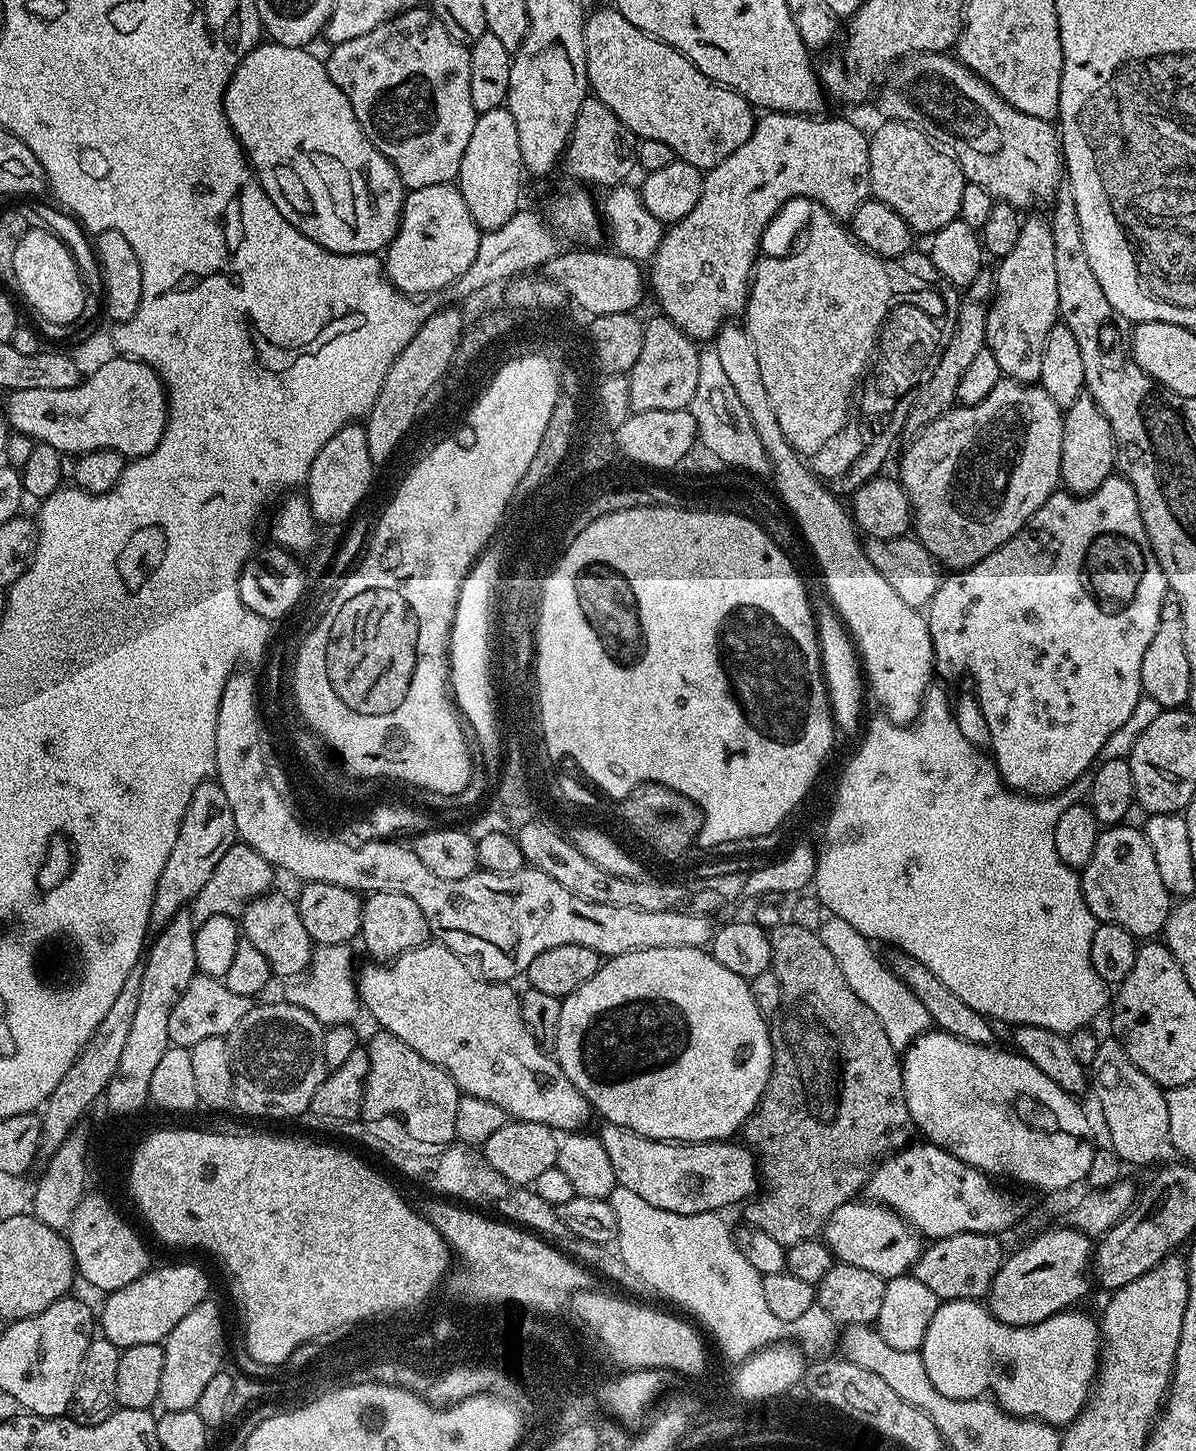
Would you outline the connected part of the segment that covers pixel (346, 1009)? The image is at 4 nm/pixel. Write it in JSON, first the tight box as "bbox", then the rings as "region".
{"bbox":[282,944,362,1026],"region":[[[322,944],[312,953],[312,960],[308,963],[308,971],[305,975],[299,977],[295,982],[288,982],[282,992],[283,999],[294,1006],[302,1006],[318,1022],[325,1026],[334,1024],[352,1024],[356,1015],[361,1015],[362,1005],[360,1002],[360,993],[358,991],[358,972],[354,967],[352,969],[352,952],[348,944]]]}

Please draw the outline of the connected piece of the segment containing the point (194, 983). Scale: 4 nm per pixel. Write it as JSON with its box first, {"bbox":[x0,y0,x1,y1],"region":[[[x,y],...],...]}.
{"bbox":[168,974,253,1050],"region":[[[198,974],[190,982],[190,986],[186,986],[182,998],[174,1002],[174,1010],[170,1010],[168,1043],[177,1048],[190,1050],[205,1038],[227,1037],[253,1007],[253,1001],[249,997],[234,994],[234,990],[224,985],[223,979]]]}

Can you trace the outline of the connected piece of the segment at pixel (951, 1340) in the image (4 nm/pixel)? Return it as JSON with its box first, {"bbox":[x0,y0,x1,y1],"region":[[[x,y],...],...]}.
{"bbox":[918,1300,1102,1426],"region":[[[945,1300],[934,1314],[934,1318],[926,1330],[924,1344],[918,1350],[921,1358],[924,1359],[928,1381],[934,1382],[934,1390],[938,1390],[938,1394],[946,1394],[946,1398],[979,1400],[989,1396],[1010,1416],[1023,1416],[1034,1420],[1043,1420],[1044,1423],[1053,1426],[1067,1426],[1076,1419],[1076,1415],[1082,1411],[1088,1402],[1092,1385],[1096,1382],[1096,1373],[1100,1367],[1100,1354],[1102,1351],[1102,1337],[1099,1323],[1093,1317],[1091,1320],[1086,1313],[1076,1311],[1080,1310],[1059,1312],[1042,1322],[1038,1322],[1034,1326],[1010,1326],[1006,1322],[998,1322],[998,1318],[994,1318],[980,1300]]]}

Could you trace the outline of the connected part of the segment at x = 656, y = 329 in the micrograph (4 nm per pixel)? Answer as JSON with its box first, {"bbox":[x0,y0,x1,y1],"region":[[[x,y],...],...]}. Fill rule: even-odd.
{"bbox":[627,315,701,412],"region":[[[655,315],[644,324],[642,354],[638,354],[638,362],[634,362],[632,371],[627,373],[632,412],[683,412],[691,405],[694,389],[698,387],[698,358],[701,349],[697,341],[691,340],[681,328],[674,326],[674,322],[670,322],[667,316]]]}

